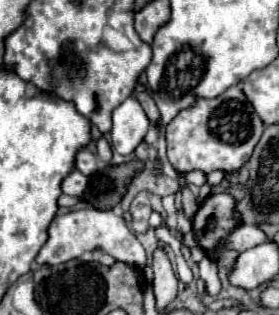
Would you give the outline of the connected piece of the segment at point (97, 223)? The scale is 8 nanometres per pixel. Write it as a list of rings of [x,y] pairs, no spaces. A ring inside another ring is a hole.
[[[78,209],[70,211],[66,215],[54,217],[50,229],[48,229],[48,241],[40,249],[36,261],[40,265],[60,265],[70,259],[78,259],[84,251],[94,251],[94,249],[104,249],[108,255],[114,259],[134,265],[134,269],[142,271],[146,267],[146,251],[136,239],[136,235],[130,231],[126,219],[114,211],[102,211],[102,209]]]

